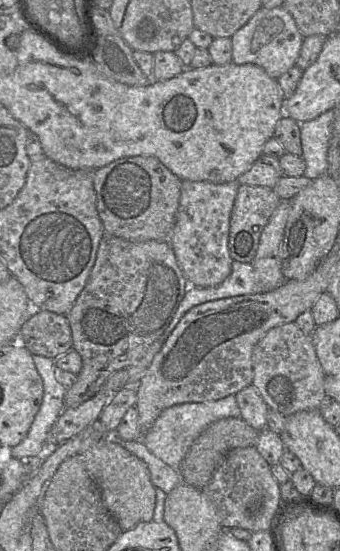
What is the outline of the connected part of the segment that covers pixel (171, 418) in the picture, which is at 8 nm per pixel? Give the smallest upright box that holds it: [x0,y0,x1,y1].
[142,395,241,470]

